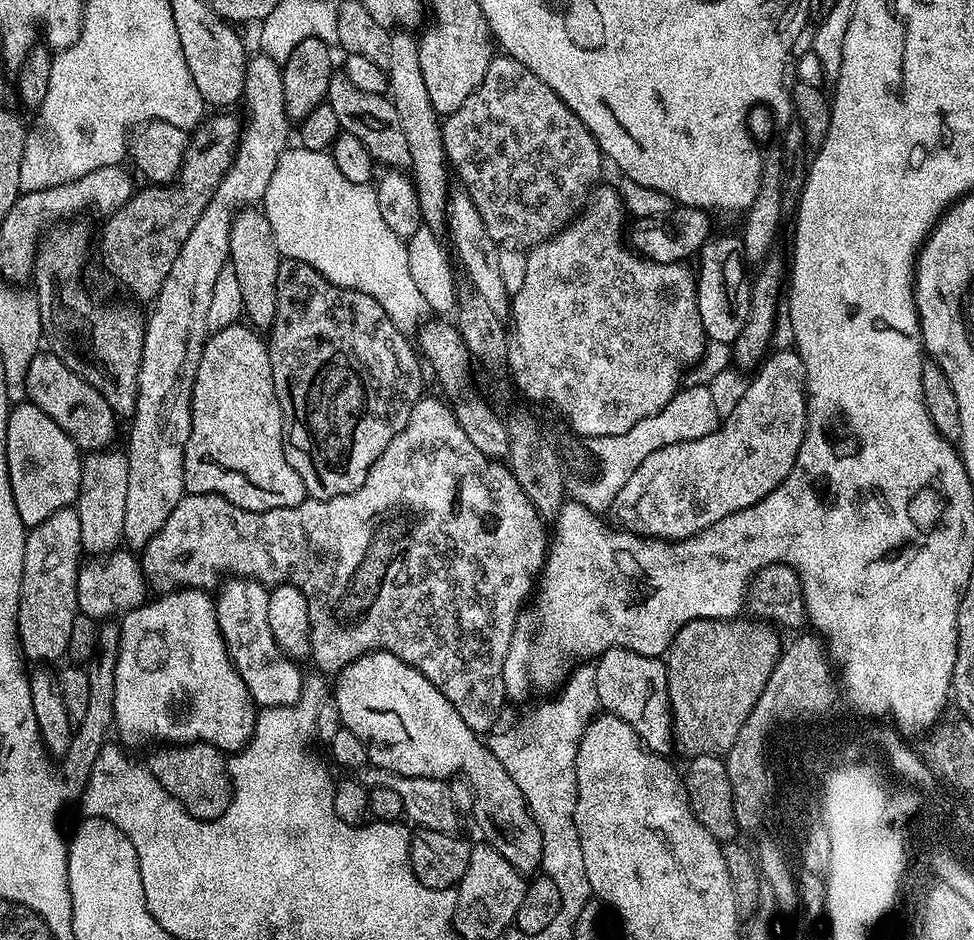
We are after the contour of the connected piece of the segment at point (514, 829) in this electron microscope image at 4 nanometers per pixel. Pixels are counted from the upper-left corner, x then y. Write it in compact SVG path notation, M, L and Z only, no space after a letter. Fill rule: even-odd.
M367 652L362 658L350 662L335 677L336 693L334 699L338 706L338 714L343 727L349 728L358 738L362 738L369 759L373 765L396 771L398 775L414 778L438 778L448 780L466 774L466 779L474 786L476 806L474 817L485 841L494 845L498 854L507 861L514 862L516 869L525 874L536 874L541 871L544 858L542 856L542 832L538 830L538 822L528 812L528 803L524 800L522 790L514 778L498 762L491 748L466 722L462 722L462 714L454 710L454 706L414 666L402 662L389 652ZM508 835L508 844L501 841Z

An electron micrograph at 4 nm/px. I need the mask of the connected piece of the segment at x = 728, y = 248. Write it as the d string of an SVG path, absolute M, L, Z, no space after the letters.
M734 234L734 236L716 236L713 235L708 239L705 244L699 250L698 261L700 260L700 265L695 265L694 275L696 278L696 305L698 306L698 318L702 318L702 326L704 327L704 335L709 341L722 342L728 345L732 345L735 339L738 338L738 334L741 333L742 328L746 325L747 315L750 314L751 308L751 283L750 283L750 271L748 272L749 265L746 263L744 256L744 244L739 235Z

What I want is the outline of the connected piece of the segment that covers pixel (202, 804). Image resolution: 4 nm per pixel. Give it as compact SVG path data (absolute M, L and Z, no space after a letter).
M165 743L149 760L148 771L158 778L160 785L180 803L188 813L199 820L217 820L232 801L232 776L228 772L225 753L212 744Z

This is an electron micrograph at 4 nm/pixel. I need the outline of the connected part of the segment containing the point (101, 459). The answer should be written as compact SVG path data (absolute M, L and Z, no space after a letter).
M114 449L91 451L81 461L82 482L79 484L79 494L74 507L81 523L81 549L90 556L111 553L121 545L124 538L129 462L123 451Z

